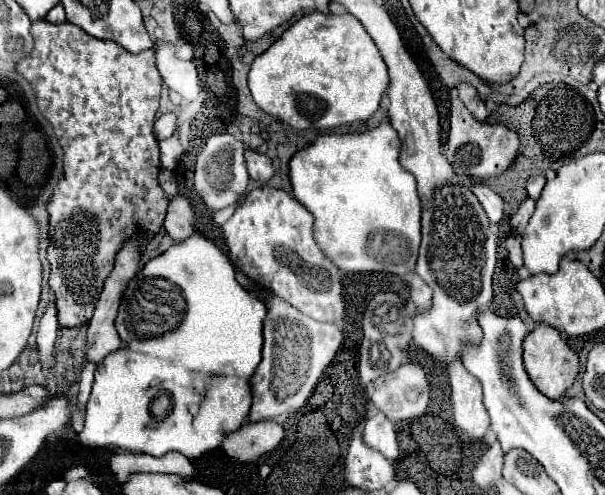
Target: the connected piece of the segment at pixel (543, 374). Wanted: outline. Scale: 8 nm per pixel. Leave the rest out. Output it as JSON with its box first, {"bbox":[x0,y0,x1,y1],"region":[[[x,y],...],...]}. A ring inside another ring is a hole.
{"bbox":[523,323,579,399],"region":[[[539,323],[525,339],[523,339],[523,365],[529,373],[533,385],[549,399],[559,399],[575,381],[579,371],[579,359],[573,349],[561,339],[559,331]]]}

